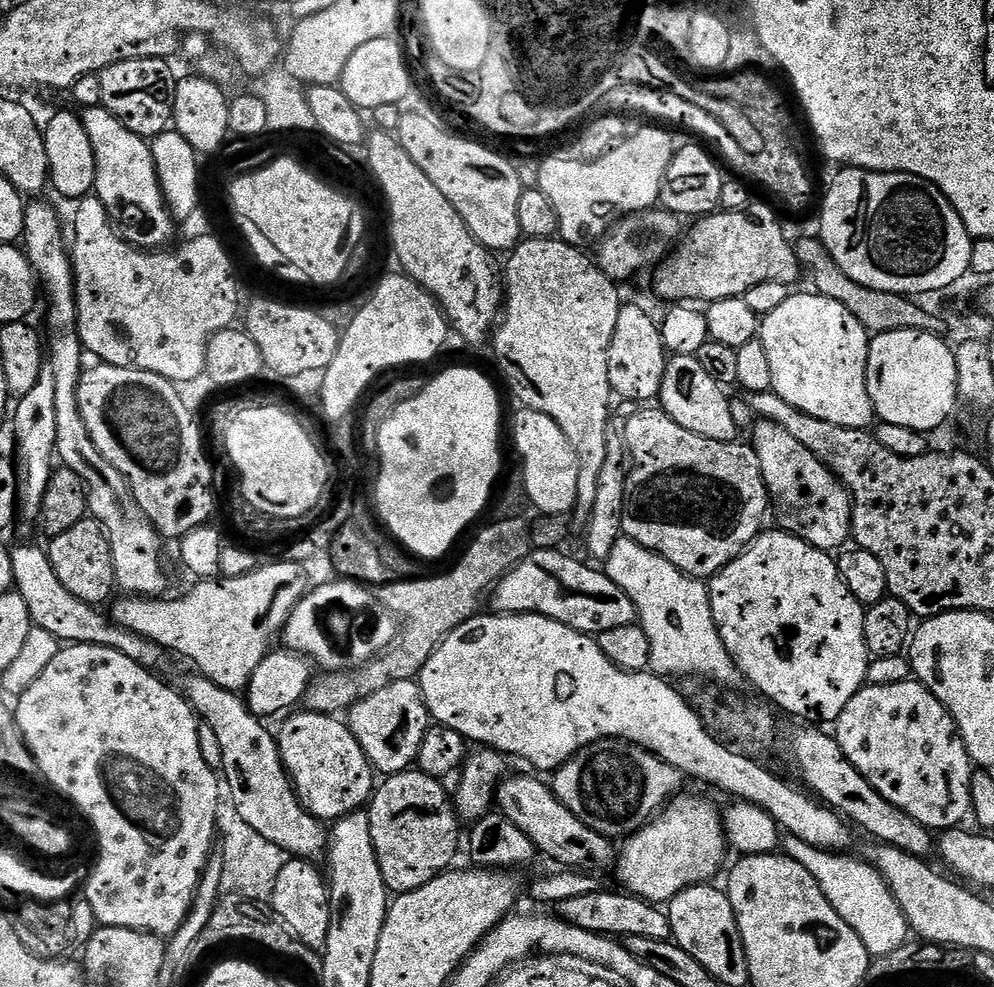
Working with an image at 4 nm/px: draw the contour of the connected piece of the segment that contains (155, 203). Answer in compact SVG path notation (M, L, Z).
M102 106L83 109L79 118L86 126L86 134L90 134L90 146L94 146L94 194L108 211L108 218L118 229L120 237L141 250L160 250L171 245L168 243L178 224L158 182L151 143L134 134L134 130L126 130L126 126L122 126L122 122Z

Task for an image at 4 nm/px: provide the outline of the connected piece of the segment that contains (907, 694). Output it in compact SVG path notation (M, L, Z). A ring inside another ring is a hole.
M907 680L890 686L873 684L861 688L834 722L834 735L842 746L842 754L864 775L866 782L870 782L886 802L910 814L924 828L932 832L948 831L969 817L974 765L949 712L921 682Z

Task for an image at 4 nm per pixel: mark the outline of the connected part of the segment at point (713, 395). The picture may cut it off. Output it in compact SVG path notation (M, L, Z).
M672 356L664 371L658 404L665 414L678 422L678 426L702 434L702 438L731 444L737 439L738 429L730 414L729 393L724 392L727 391L706 374L702 362L698 362L695 356Z

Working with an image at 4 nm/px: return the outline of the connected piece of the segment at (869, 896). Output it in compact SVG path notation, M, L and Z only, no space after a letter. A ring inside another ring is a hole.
M791 838L783 841L782 848L787 856L794 858L794 862L802 862L802 866L806 866L806 870L810 870L810 874L814 874L814 882L818 882L822 894L826 894L830 906L834 906L834 910L838 910L842 922L846 922L846 926L850 926L850 930L854 930L854 934L858 934L858 938L862 938L862 946L866 946L869 957L875 958L882 954L890 954L909 943L908 919L902 914L894 894L889 890L888 883L884 881L884 876L877 870L875 863L868 861L867 864L866 861L859 860L856 856L844 856L848 854L837 854L828 851L827 848L815 848L806 842Z

